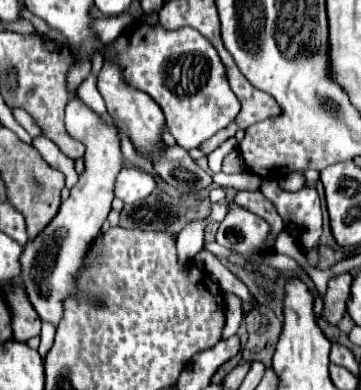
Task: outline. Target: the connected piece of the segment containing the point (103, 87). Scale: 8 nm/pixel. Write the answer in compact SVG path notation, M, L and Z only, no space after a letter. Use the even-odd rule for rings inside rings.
M107 62L103 64L103 70L97 76L97 88L107 104L107 112L113 118L115 126L129 136L129 140L133 142L135 150L139 154L149 154L149 156L159 156L165 150L163 144L163 128L165 128L165 118L163 118L163 110L143 92L131 90L129 86L125 86L123 78L121 78L121 70L117 64Z

